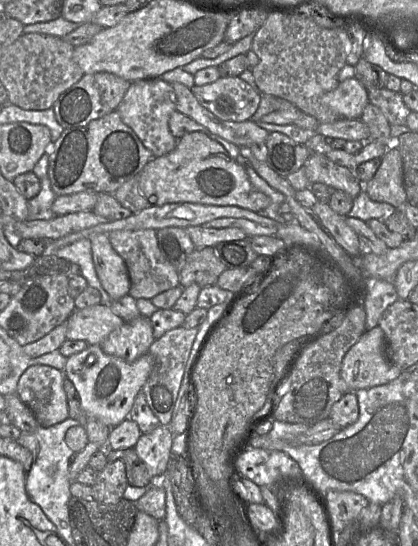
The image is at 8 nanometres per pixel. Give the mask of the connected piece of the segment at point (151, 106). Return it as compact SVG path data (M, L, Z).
M161 78L131 82L117 111L122 121L136 133L154 157L164 156L176 148L178 139L172 135L169 129L170 116L176 111L176 94L170 83Z

